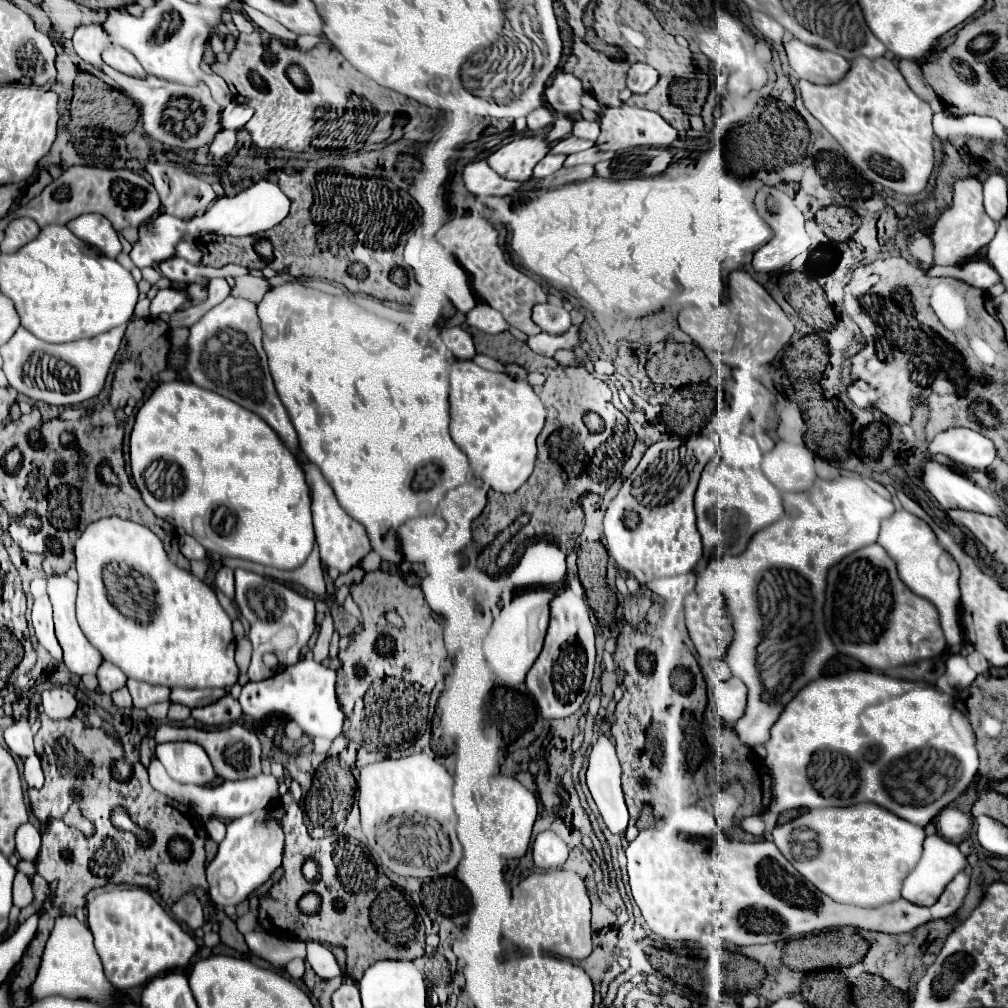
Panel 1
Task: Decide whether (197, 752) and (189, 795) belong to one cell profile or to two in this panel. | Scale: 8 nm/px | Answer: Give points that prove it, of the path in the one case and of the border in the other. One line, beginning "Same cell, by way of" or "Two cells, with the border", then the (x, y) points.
Two cells, with the border (156, 755), (165, 767), (167, 774), (173, 780), (186, 785), (205, 786)

